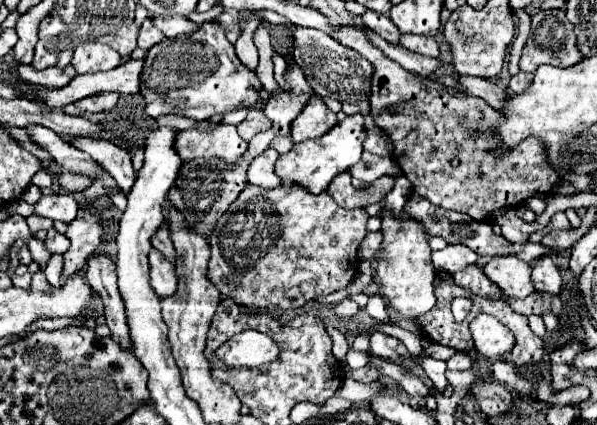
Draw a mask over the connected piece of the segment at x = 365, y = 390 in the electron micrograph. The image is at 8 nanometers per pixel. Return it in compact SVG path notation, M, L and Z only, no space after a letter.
M347 378L345 384L337 390L337 396L343 396L347 400L351 400L353 404L363 404L367 400L371 400L377 392L381 392L385 388L383 382L371 382L371 384L361 384L353 378Z

